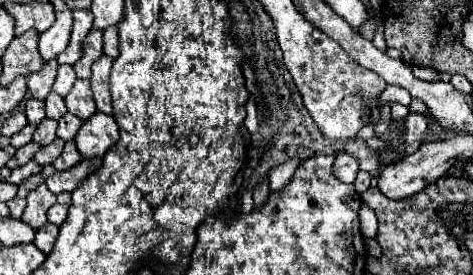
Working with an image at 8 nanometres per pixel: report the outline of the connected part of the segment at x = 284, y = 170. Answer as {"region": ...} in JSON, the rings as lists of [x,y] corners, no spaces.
{"region":[[[297,157],[291,159],[291,161],[285,161],[285,163],[279,165],[279,167],[275,167],[275,169],[269,173],[269,191],[271,191],[271,193],[281,191],[285,185],[277,185],[277,181],[283,181],[283,183],[291,181],[295,169],[297,169]]]}

